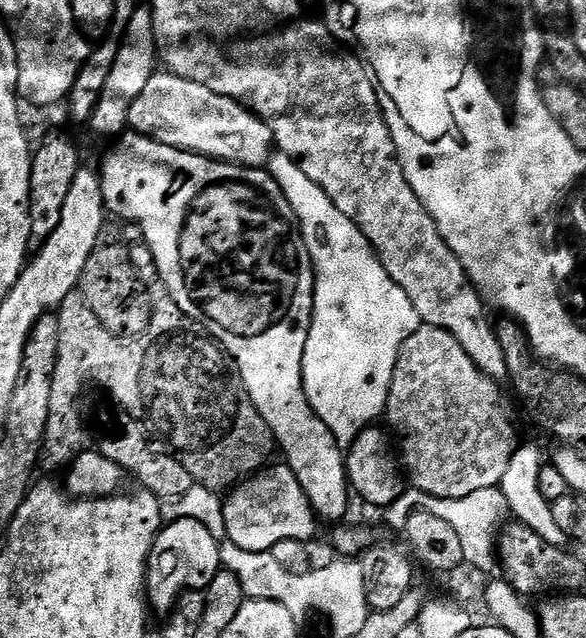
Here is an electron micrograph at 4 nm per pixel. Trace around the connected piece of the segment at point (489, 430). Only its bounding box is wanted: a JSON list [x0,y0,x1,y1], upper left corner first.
[386,324,518,499]

